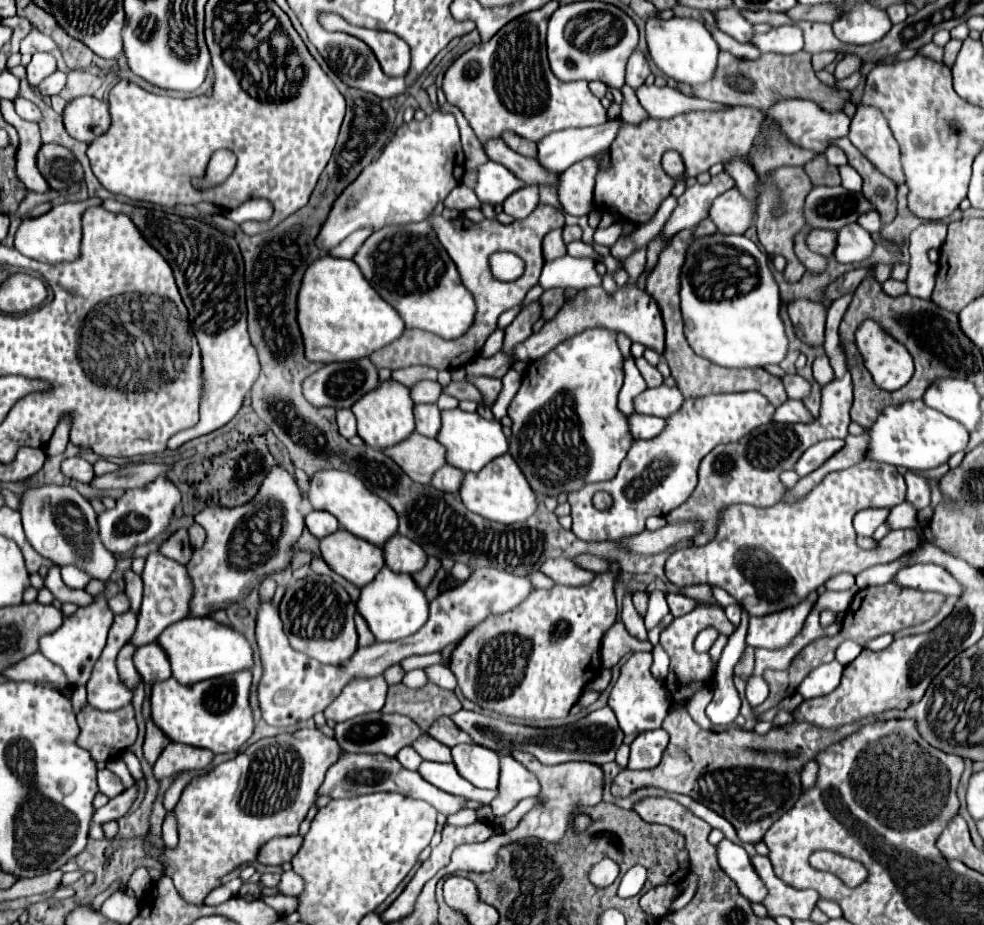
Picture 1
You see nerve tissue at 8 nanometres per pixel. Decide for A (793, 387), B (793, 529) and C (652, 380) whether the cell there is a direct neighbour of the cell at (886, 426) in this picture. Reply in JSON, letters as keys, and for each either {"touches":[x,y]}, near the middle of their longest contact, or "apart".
{"A":"apart","B":{"touches":[881,462]},"C":"apart"}

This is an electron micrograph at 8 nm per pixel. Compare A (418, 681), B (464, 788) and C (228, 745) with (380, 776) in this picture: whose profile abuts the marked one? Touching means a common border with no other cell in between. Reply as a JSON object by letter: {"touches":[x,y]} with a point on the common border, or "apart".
{"A":"apart","B":{"touches":[439,788]},"C":"apart"}

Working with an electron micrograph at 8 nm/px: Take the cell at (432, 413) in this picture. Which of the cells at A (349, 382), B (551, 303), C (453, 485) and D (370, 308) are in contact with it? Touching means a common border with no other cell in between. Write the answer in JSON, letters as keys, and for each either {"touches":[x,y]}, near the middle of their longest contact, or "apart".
{"A":"apart","B":"apart","C":"apart","D":"apart"}

